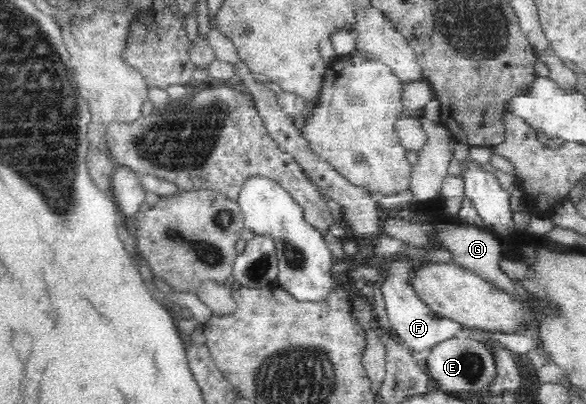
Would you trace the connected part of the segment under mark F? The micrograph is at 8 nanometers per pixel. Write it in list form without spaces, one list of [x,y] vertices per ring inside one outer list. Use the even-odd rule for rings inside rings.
[[[398,256],[388,263],[385,280],[382,283],[382,293],[385,299],[385,309],[389,323],[394,331],[395,339],[406,346],[412,353],[428,351],[442,341],[456,337],[464,325],[446,317],[440,316],[426,302],[416,295],[416,290],[408,282],[410,272],[416,268],[410,260]]]

